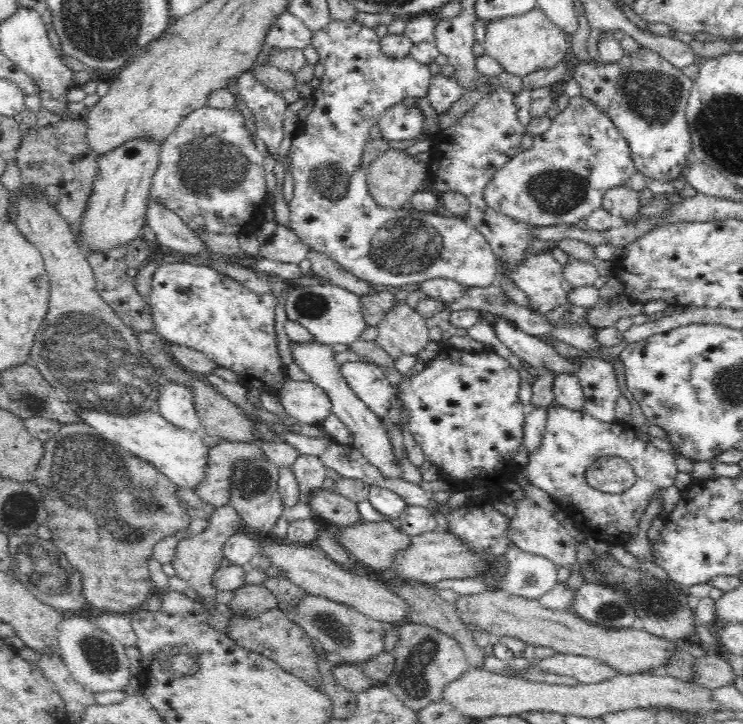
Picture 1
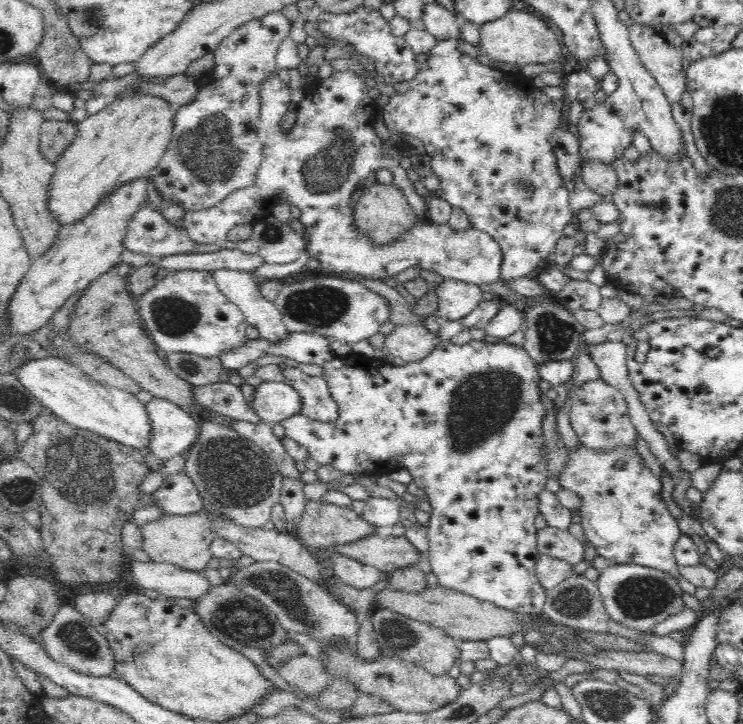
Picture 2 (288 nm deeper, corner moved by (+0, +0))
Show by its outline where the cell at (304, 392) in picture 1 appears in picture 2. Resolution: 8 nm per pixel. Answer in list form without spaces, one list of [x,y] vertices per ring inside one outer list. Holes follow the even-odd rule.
[[[262,382],[252,388],[254,396],[248,406],[260,416],[260,422],[280,424],[288,418],[298,418],[300,394],[284,382]]]

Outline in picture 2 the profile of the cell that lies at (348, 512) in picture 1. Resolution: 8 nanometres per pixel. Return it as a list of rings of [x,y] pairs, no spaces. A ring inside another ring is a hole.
[[[230,420],[232,430],[236,430],[242,438],[256,442],[270,458],[280,466],[280,472],[288,478],[300,478],[300,472],[294,468],[294,458],[284,448],[284,442],[274,434],[272,424],[266,422],[246,422],[246,420]]]

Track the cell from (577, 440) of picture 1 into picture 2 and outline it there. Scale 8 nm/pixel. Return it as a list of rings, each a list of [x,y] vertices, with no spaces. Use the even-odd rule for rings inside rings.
[[[580,446],[578,452],[570,452],[570,464],[560,484],[578,492],[584,500],[578,520],[582,522],[588,544],[596,546],[598,556],[604,556],[614,566],[636,564],[676,572],[678,560],[674,548],[682,536],[678,520],[662,502],[662,482],[650,474],[634,448],[616,448],[610,454],[598,454]],[[620,460],[626,460],[624,468],[616,468]]]

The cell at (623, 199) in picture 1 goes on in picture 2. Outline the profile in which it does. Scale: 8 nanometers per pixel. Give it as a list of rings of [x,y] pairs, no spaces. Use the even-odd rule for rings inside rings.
[[[588,160],[580,168],[582,168],[580,178],[586,182],[586,186],[594,190],[596,194],[608,196],[612,200],[612,194],[618,186],[618,172],[614,170],[614,166],[596,162],[596,160]]]

